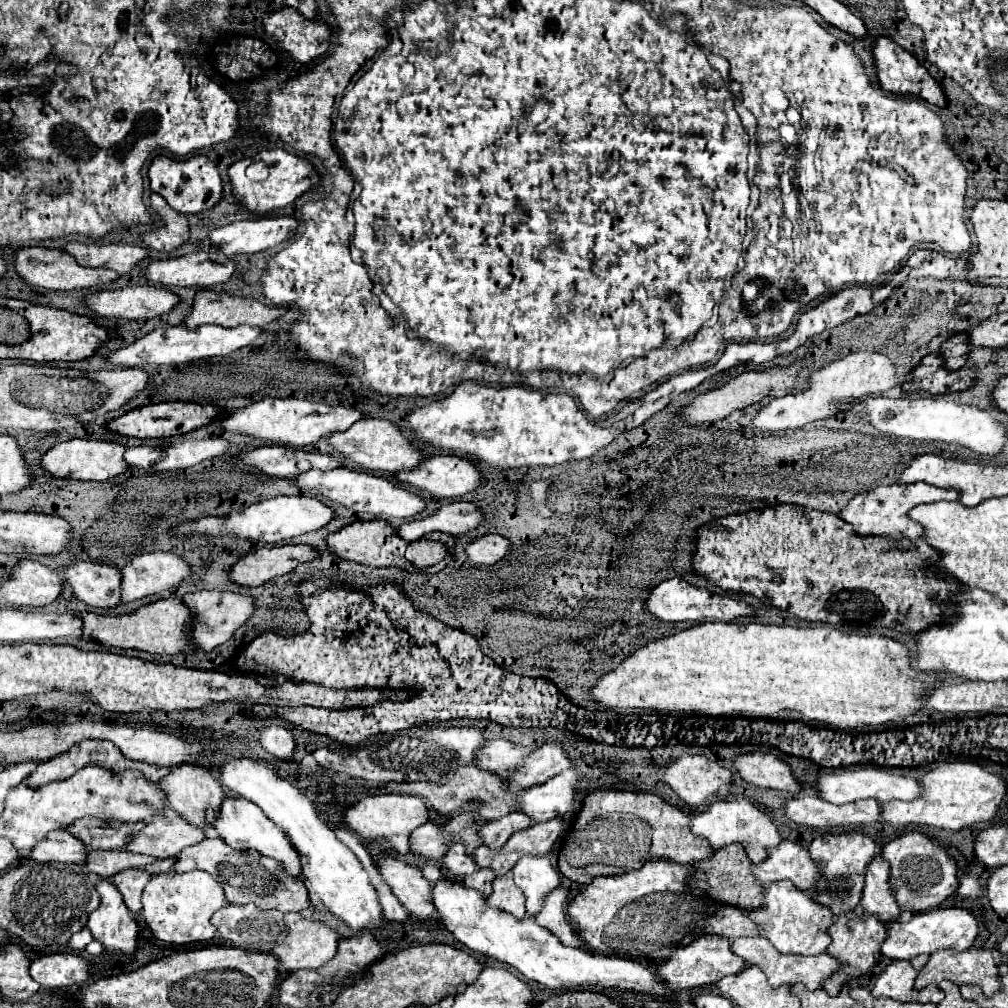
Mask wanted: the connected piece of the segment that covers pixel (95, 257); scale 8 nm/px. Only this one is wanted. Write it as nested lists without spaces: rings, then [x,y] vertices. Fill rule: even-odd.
[[[74,241],[66,245],[66,251],[84,267],[114,269],[120,275],[130,273],[142,259],[150,257],[150,249],[136,245],[84,245]]]

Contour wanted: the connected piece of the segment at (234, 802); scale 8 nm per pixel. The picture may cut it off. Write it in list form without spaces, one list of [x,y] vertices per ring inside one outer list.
[[[226,797],[222,807],[220,807],[220,813],[216,817],[214,811],[210,811],[208,815],[208,821],[210,825],[218,831],[218,835],[232,847],[232,849],[240,849],[240,851],[258,851],[266,857],[272,857],[276,861],[280,861],[284,865],[284,871],[286,875],[290,877],[300,877],[302,873],[302,867],[300,867],[300,861],[298,861],[298,851],[294,849],[294,845],[290,845],[288,837],[282,833],[282,829],[278,829],[264,813],[258,805],[242,799],[242,797]]]

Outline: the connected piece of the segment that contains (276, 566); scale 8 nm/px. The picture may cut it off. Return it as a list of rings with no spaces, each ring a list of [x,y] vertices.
[[[284,545],[284,547],[274,547],[274,549],[258,549],[242,557],[232,567],[230,579],[238,585],[258,587],[314,559],[318,559],[318,551],[310,545]]]

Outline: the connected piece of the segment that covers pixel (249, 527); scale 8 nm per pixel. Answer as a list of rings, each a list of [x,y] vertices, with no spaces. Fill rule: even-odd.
[[[298,495],[298,497],[276,497],[268,501],[260,501],[256,505],[250,505],[244,511],[230,511],[226,517],[204,517],[196,523],[182,523],[174,529],[176,535],[190,535],[190,533],[208,533],[214,537],[220,535],[236,535],[240,539],[252,539],[252,541],[264,541],[264,543],[284,543],[288,539],[300,537],[310,531],[318,531],[326,527],[336,513],[322,503],[320,499]]]

